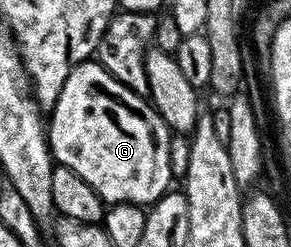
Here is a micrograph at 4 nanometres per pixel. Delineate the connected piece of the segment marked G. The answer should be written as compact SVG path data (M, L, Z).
M97 62L74 65L65 78L55 107L49 112L49 147L52 157L62 167L73 170L108 205L138 204L150 206L161 199L172 187L171 154L172 133L154 107L143 100L134 88L126 88L113 74L109 74Z

